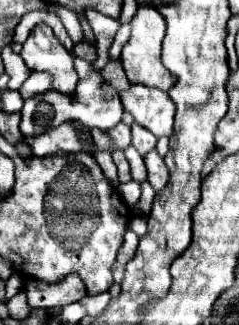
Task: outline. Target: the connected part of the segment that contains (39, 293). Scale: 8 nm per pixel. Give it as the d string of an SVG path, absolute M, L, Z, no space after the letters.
M70 274L64 282L58 284L44 284L34 278L26 280L26 298L28 298L28 306L32 308L66 306L80 300L82 296L86 296L84 284L74 274Z

